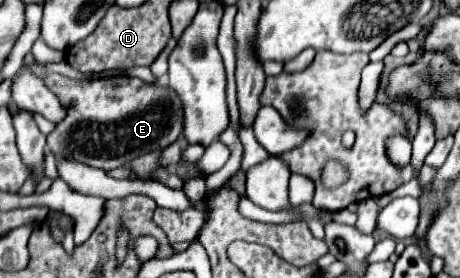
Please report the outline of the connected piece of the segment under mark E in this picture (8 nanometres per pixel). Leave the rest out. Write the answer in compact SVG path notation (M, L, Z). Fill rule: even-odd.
M48 74L44 84L68 110L66 120L62 120L62 124L58 124L48 136L46 146L56 154L56 158L72 158L108 172L142 154L160 152L182 136L182 100L170 86L146 84L140 78L130 76L72 80L62 74Z

